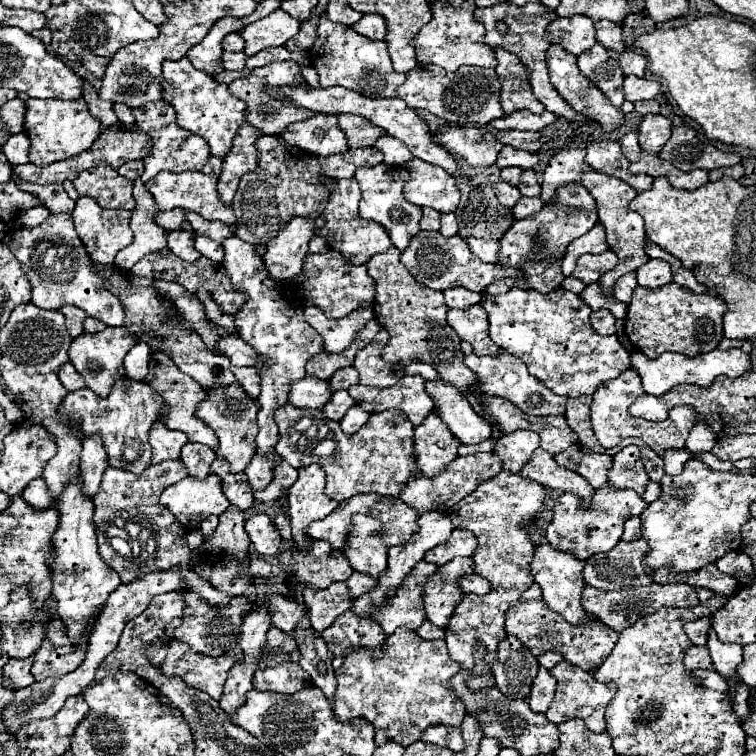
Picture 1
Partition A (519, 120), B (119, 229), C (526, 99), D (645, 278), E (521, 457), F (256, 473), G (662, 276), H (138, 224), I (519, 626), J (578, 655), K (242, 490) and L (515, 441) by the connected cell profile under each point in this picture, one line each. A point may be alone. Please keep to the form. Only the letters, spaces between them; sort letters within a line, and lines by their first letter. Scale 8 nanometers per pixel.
A
B
C
D G
E L
F
H
I J
K

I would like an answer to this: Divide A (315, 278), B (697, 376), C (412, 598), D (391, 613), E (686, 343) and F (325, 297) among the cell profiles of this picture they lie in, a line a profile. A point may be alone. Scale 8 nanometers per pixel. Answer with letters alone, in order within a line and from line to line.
A F
B
C D
E

